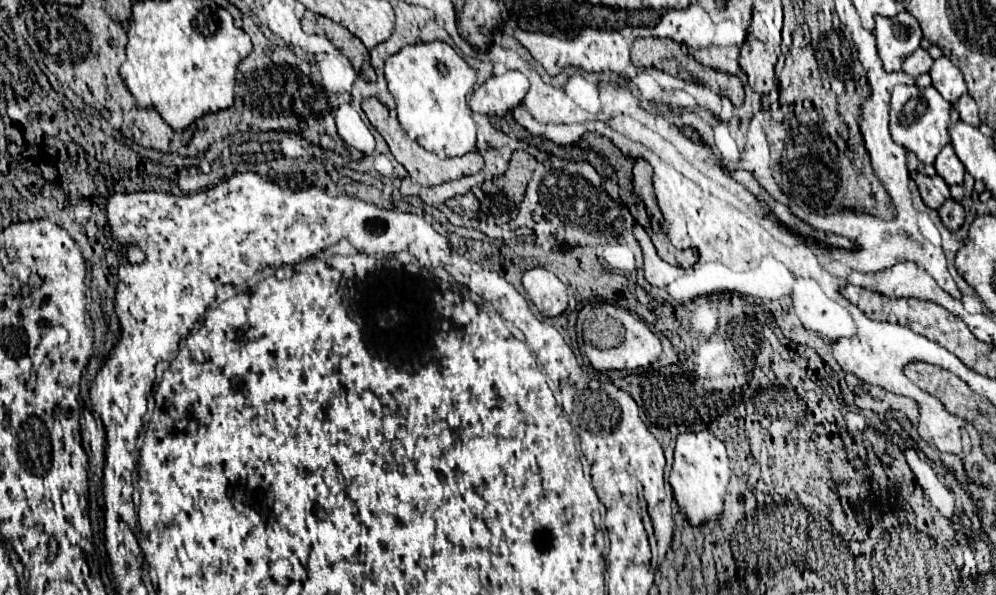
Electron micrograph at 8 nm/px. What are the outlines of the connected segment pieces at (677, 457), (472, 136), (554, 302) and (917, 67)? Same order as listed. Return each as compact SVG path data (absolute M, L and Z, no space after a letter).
M690 432L680 434L674 446L674 464L670 470L670 486L678 506L684 510L690 526L702 526L704 522L712 522L722 514L724 492L728 480L732 476L726 446L712 436L710 432Z
M418 42L392 54L384 66L388 90L398 106L404 132L440 158L464 156L476 150L476 124L466 94L476 84L476 72L446 42Z
M532 268L524 274L524 288L542 316L556 318L568 306L566 284L562 284L546 268Z
M918 48L914 54L910 54L910 56L904 60L902 70L904 70L906 74L910 74L910 76L914 76L914 78L916 78L916 76L920 76L920 74L928 72L928 70L930 70L930 66L932 66L932 58L930 58L928 50Z

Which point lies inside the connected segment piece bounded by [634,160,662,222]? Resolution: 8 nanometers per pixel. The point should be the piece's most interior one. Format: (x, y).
(642, 170)

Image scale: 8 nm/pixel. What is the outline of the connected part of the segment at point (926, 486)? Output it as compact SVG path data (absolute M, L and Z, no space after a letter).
M906 450L906 462L912 468L912 472L918 478L918 484L922 486L924 494L930 498L930 502L942 512L944 518L952 518L954 516L954 496L952 492L938 480L938 476L934 474L934 470L930 468L930 464L926 464L916 450Z

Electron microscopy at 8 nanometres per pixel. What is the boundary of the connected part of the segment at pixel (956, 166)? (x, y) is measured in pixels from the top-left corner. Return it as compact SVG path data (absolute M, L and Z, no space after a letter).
M946 144L946 146L940 150L940 154L938 154L934 166L936 166L938 174L946 180L948 186L952 186L952 184L962 186L962 184L964 184L966 168L964 168L964 164L960 162L960 158L956 156L952 144Z

